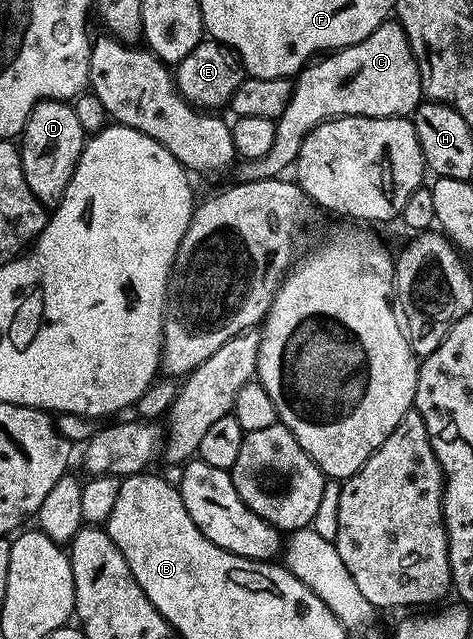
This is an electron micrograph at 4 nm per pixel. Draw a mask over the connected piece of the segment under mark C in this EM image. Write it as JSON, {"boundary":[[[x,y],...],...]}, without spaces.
{"boundary":[[[387,20],[372,32],[363,42],[355,46],[345,46],[343,50],[335,50],[311,61],[302,67],[300,73],[293,79],[294,91],[290,97],[288,108],[275,121],[275,143],[264,156],[259,159],[243,161],[237,167],[237,177],[241,181],[264,180],[285,175],[286,169],[293,167],[298,161],[300,144],[304,144],[304,136],[312,132],[322,122],[330,118],[347,118],[348,116],[364,116],[365,118],[401,118],[413,115],[414,109],[424,100],[420,68],[414,58],[412,48],[408,44],[408,36],[397,20]]]}

